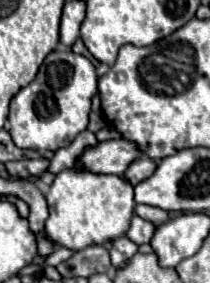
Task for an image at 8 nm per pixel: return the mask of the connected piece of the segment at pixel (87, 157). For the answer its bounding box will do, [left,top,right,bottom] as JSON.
[76,140,140,174]

